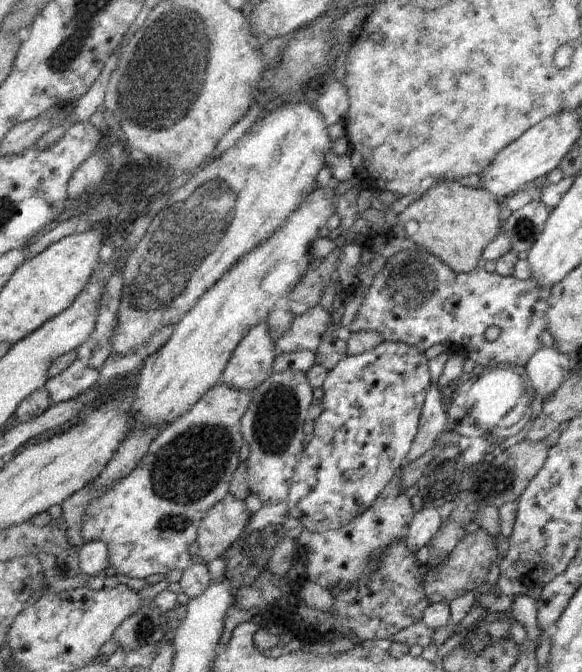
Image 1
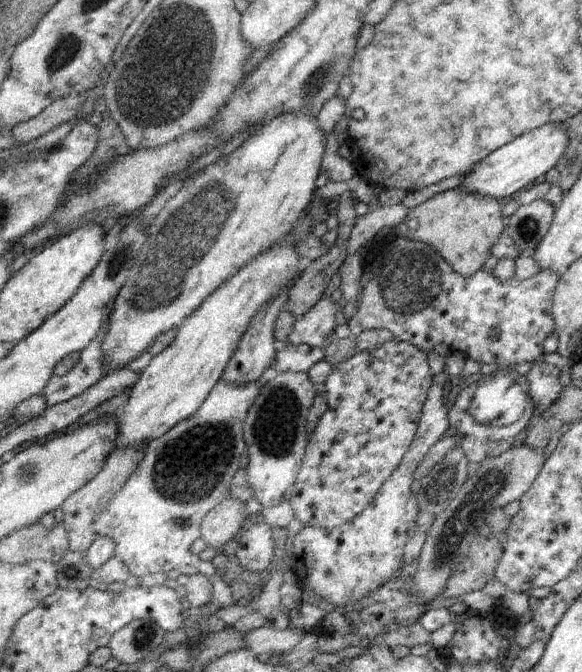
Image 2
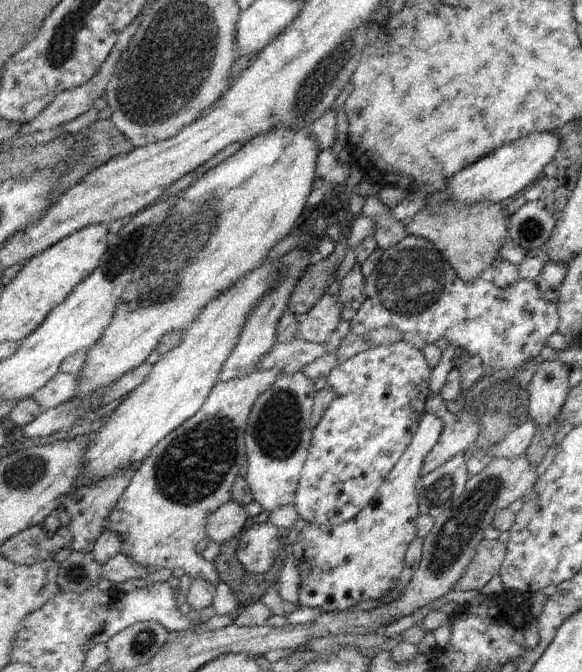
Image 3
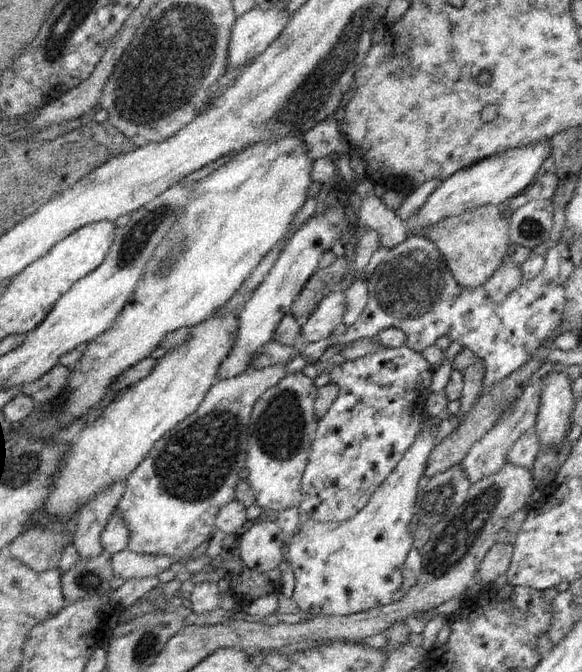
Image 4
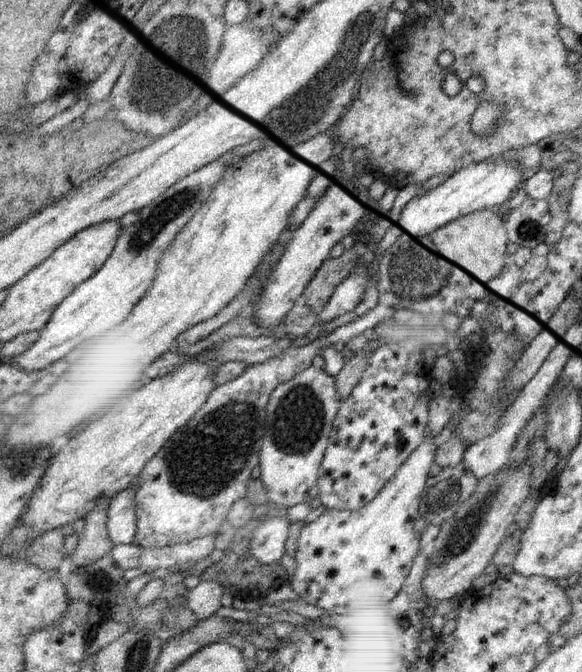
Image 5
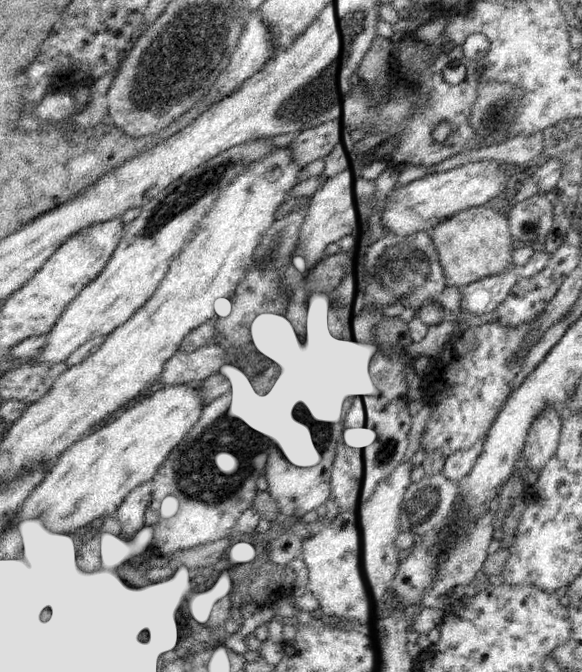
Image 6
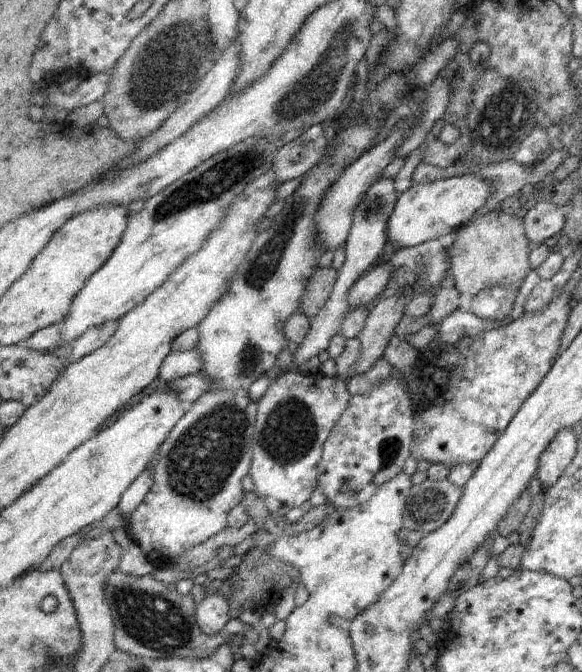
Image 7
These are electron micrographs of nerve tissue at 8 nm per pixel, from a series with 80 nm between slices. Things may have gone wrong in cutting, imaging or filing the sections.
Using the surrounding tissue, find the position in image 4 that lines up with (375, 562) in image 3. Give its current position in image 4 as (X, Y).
(373, 565)

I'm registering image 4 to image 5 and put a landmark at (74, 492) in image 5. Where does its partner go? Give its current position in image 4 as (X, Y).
(73, 496)

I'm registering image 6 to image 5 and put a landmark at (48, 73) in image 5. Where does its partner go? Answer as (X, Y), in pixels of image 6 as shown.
(41, 76)

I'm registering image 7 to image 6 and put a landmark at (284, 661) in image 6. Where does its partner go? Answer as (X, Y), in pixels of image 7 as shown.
(274, 661)

